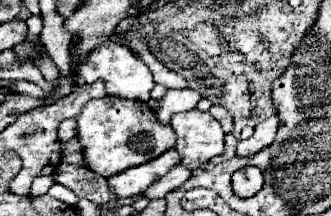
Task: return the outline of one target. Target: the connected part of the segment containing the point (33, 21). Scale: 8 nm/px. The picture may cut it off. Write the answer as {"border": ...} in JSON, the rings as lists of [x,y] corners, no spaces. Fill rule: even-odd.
{"border":[[[29,16],[27,26],[29,26],[29,36],[27,36],[27,40],[37,44],[37,42],[39,42],[39,32],[41,32],[41,28],[43,28],[43,20],[41,20],[41,16]]]}

